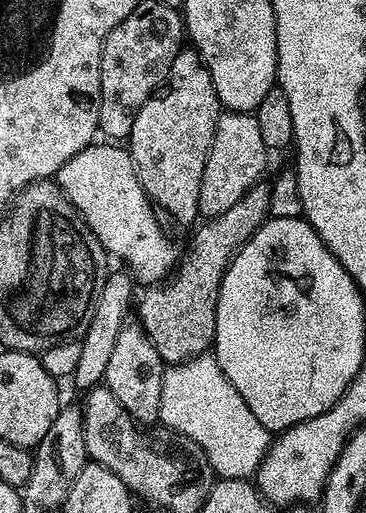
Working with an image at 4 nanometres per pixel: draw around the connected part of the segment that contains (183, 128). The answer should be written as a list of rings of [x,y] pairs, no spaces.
[[[183,48],[171,64],[167,85],[148,98],[135,116],[135,124],[131,124],[127,149],[133,157],[137,179],[154,207],[161,212],[166,210],[177,222],[198,221],[199,184],[203,184],[207,152],[222,113],[204,60],[196,50]]]

